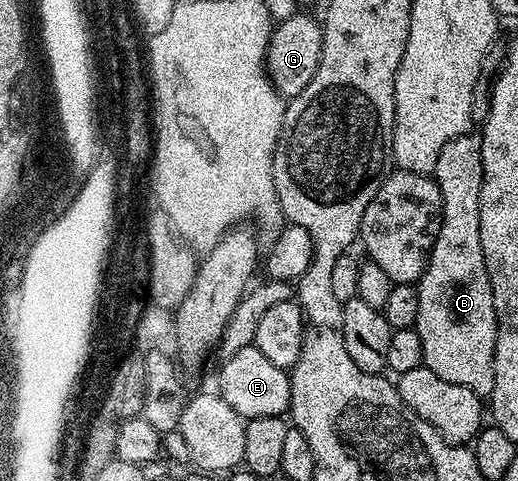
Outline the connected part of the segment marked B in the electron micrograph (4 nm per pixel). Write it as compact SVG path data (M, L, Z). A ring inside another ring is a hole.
M471 131L465 133L462 137L448 139L448 143L444 143L444 147L440 151L440 159L436 159L436 167L434 168L432 176L435 183L440 187L440 195L442 196L442 222L440 223L440 231L436 235L436 243L430 252L426 270L424 270L422 277L416 283L416 288L420 295L420 311L416 314L414 330L420 335L420 347L424 347L424 359L422 363L425 368L436 371L436 375L440 375L440 379L448 379L448 383L460 383L460 387L468 387L468 391L476 391L478 397L486 399L489 398L492 387L494 386L494 352L496 351L498 316L496 315L496 307L494 306L492 283L488 279L488 267L484 263L484 251L480 247L480 187L482 186L481 136L477 132Z

